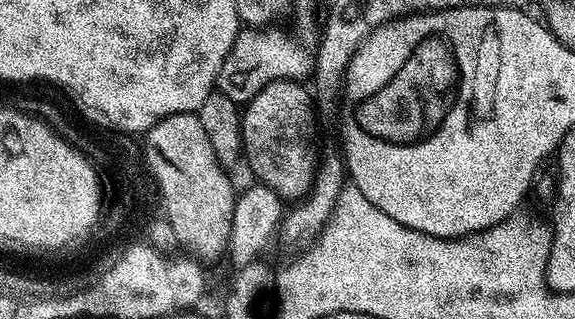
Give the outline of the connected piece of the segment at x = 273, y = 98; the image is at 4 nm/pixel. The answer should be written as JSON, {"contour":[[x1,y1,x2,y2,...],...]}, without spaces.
{"contour":[[281,79,256,93,250,102,245,104,241,112,241,150,244,152,246,163,254,170,259,184,272,189,283,201,302,201,311,193,314,178,320,168,318,159,318,127,314,124,314,103,311,92,302,88,298,81]]}

